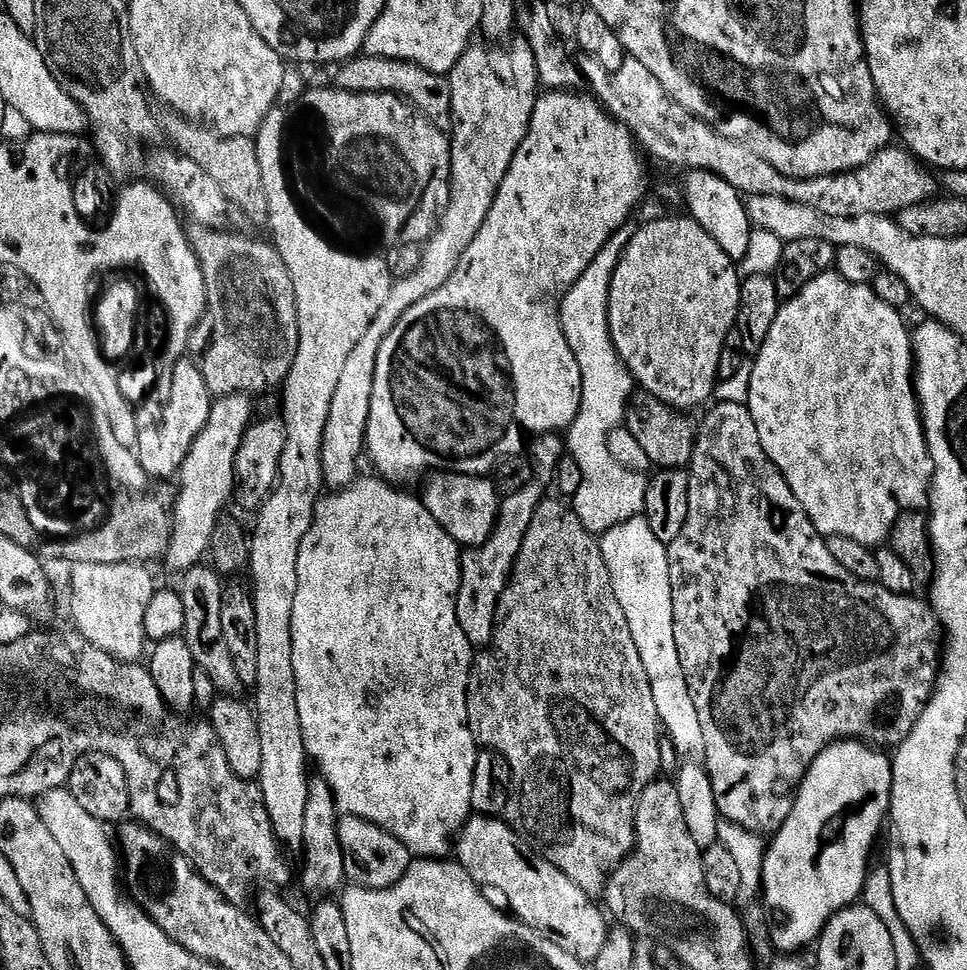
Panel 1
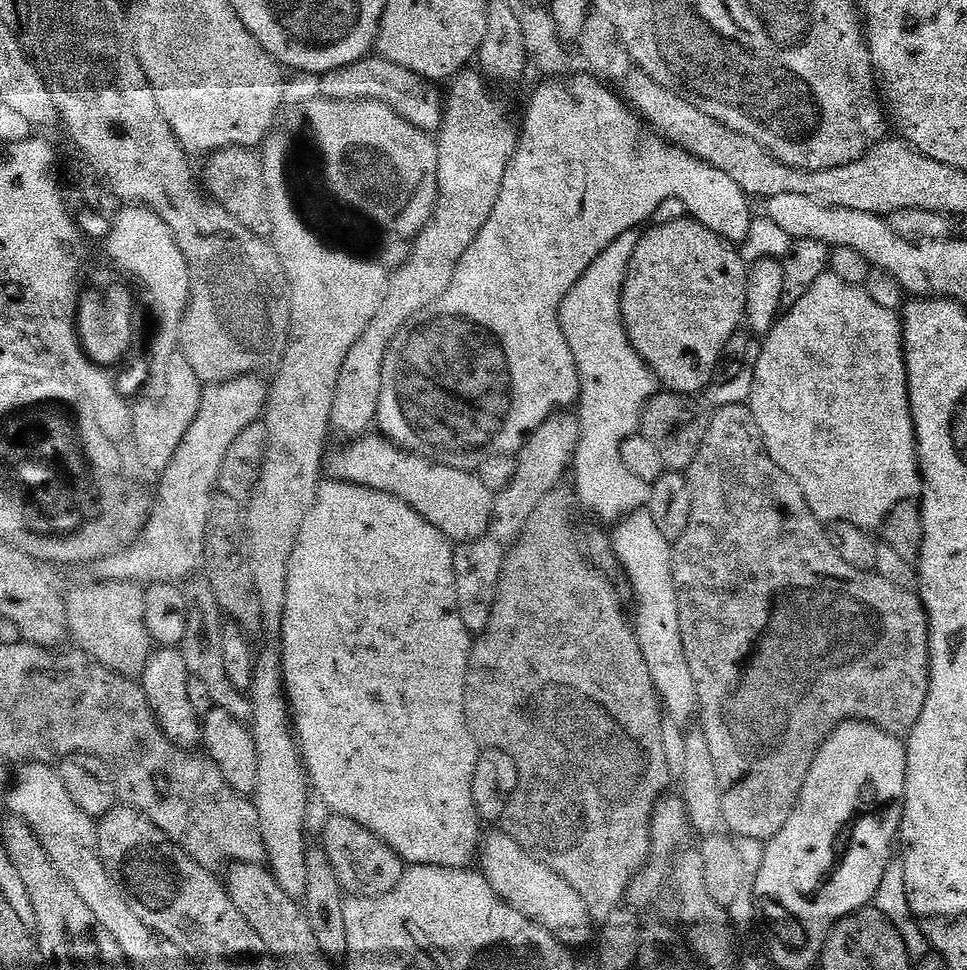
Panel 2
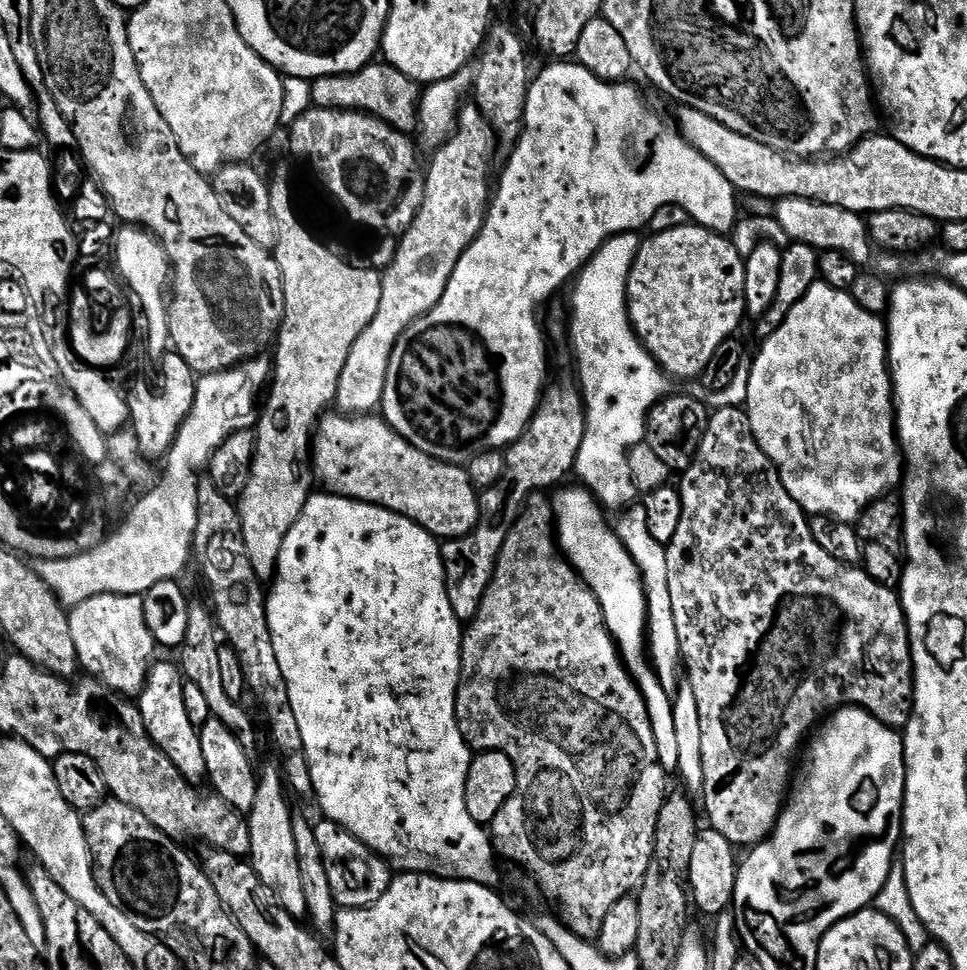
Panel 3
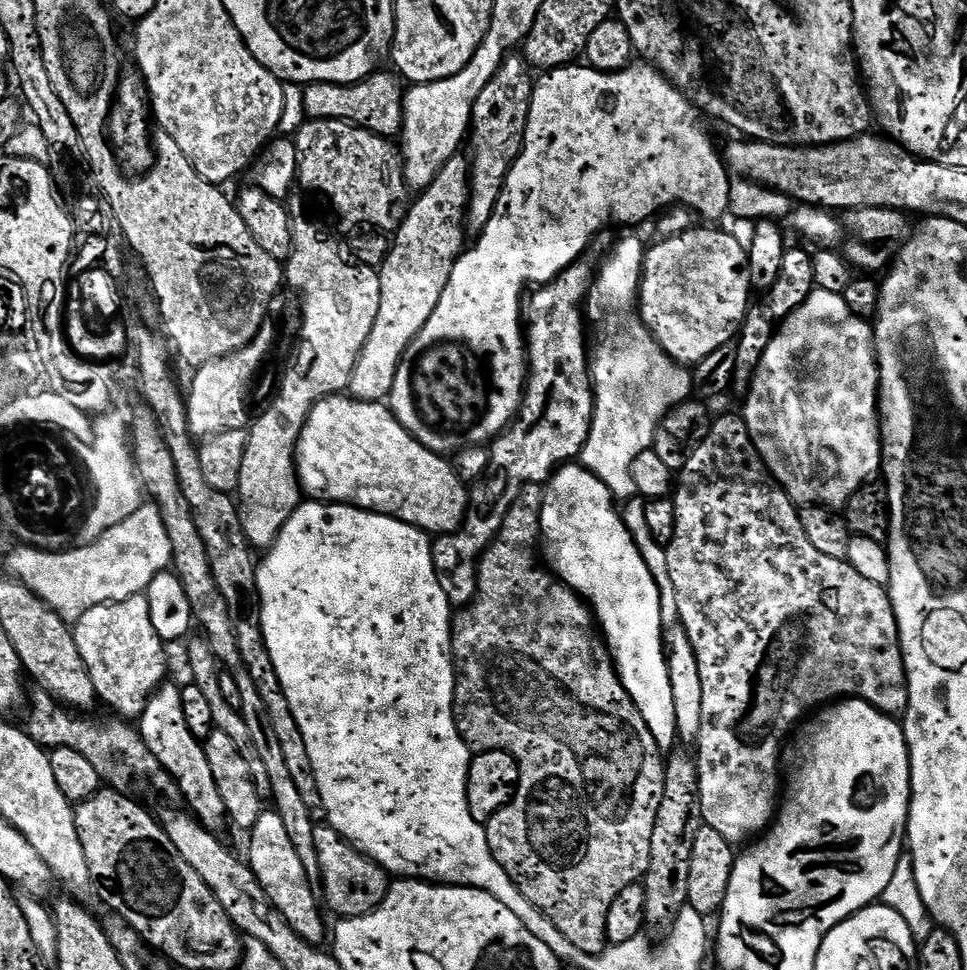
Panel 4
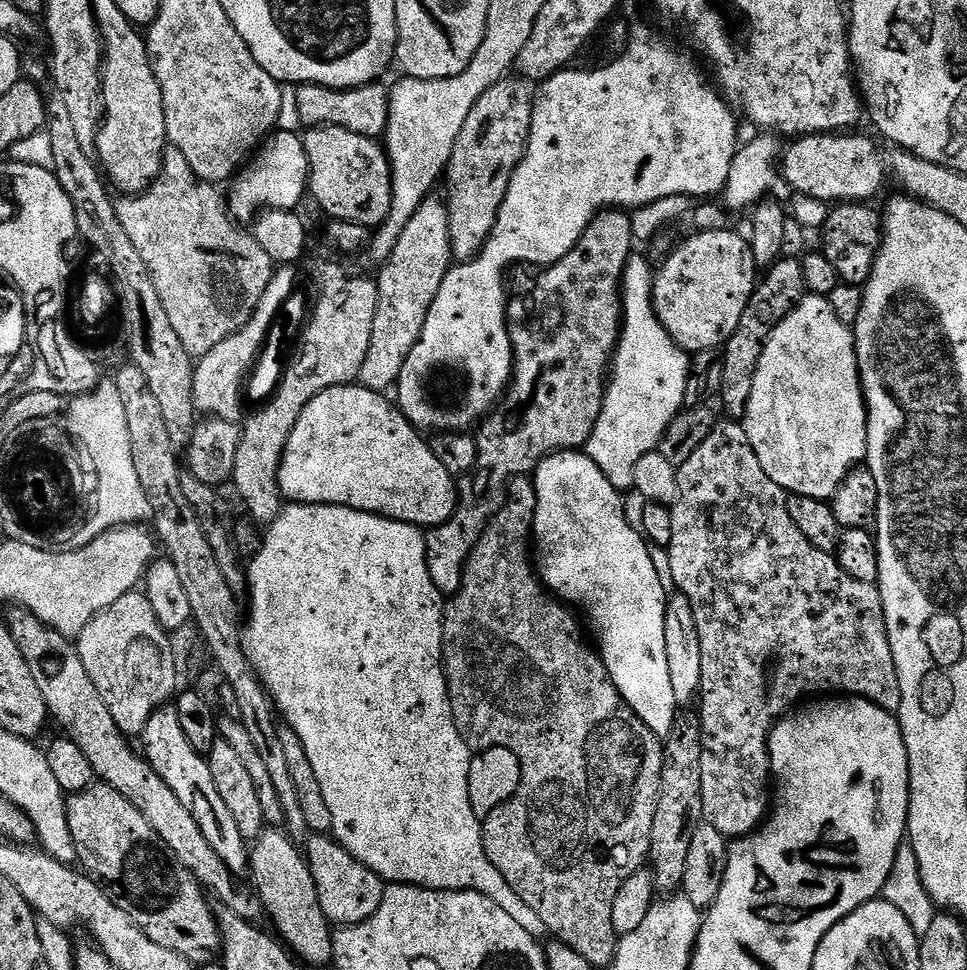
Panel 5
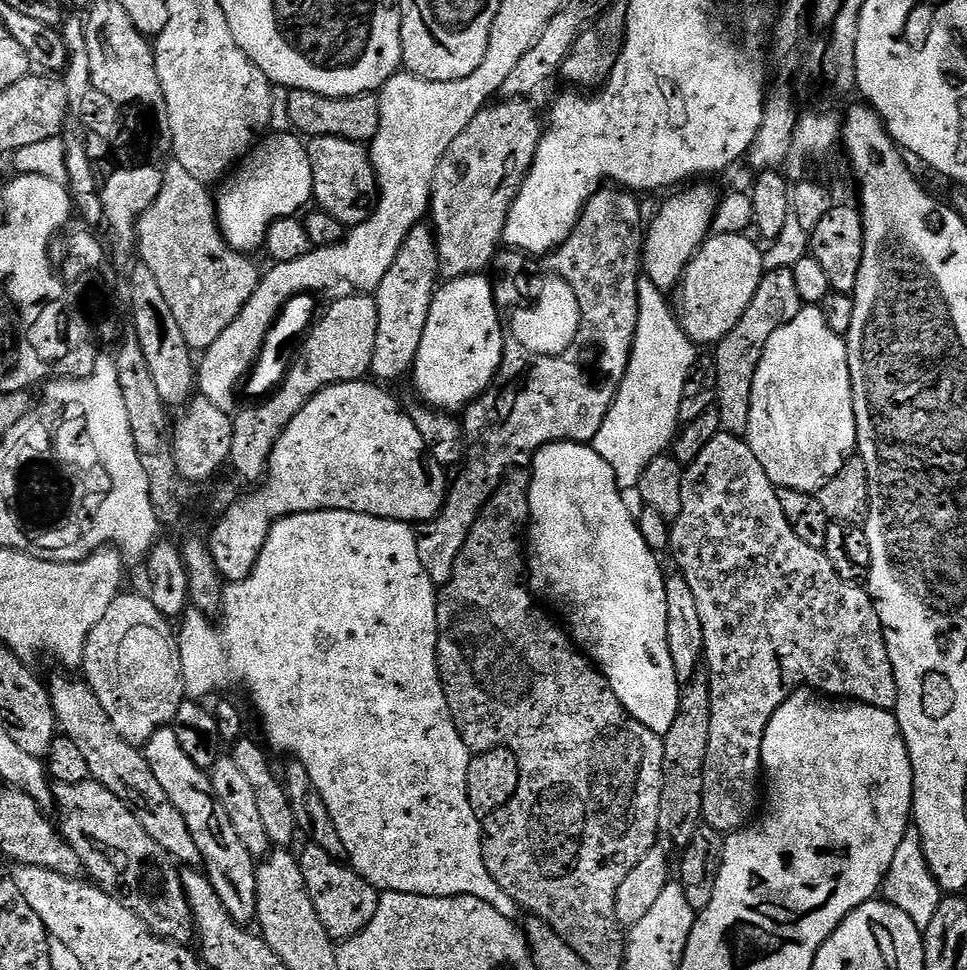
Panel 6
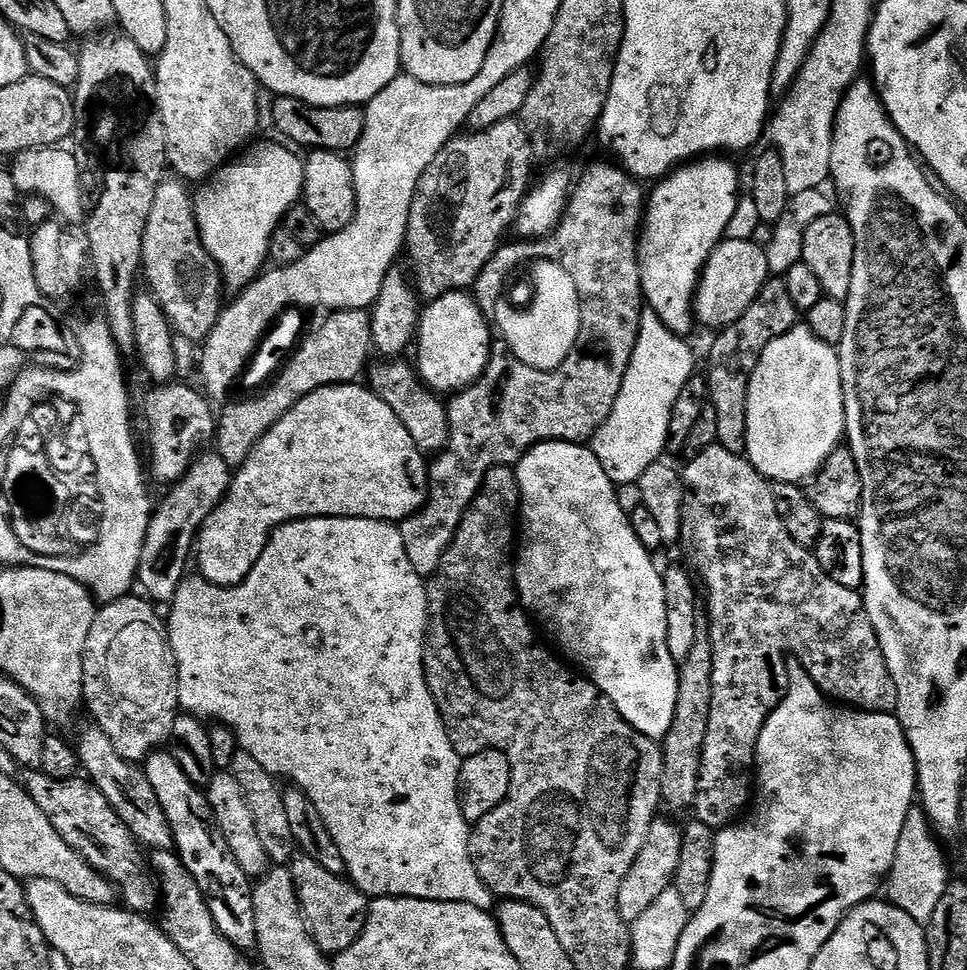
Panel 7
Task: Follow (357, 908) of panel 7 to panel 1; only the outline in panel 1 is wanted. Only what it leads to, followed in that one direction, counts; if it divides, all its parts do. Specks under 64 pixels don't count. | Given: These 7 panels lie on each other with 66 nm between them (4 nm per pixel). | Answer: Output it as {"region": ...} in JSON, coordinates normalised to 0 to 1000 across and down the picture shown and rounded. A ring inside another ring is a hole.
{"region":[[[353,840],[347,846],[350,868],[354,872],[356,886],[356,902],[367,914],[395,918],[407,913],[422,900],[428,890],[426,878],[407,864],[395,852],[383,847],[378,843]]]}

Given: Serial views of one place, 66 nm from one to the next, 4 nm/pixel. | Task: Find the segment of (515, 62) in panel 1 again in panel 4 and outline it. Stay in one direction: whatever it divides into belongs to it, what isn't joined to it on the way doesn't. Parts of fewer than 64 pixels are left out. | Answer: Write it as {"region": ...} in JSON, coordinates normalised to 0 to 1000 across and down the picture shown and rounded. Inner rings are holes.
{"region":[[[473,159],[457,171],[455,178],[445,188],[445,192],[433,199],[434,202],[425,207],[422,224],[415,229],[407,240],[405,257],[397,267],[397,273],[391,277],[395,295],[395,311],[391,311],[391,328],[387,328],[387,340],[383,340],[383,348],[378,348],[378,357],[374,357],[374,365],[366,377],[366,386],[362,386],[359,403],[367,412],[377,412],[392,416],[400,413],[405,406],[407,390],[412,390],[412,377],[428,348],[445,332],[445,324],[449,324],[449,315],[453,315],[453,307],[457,307],[457,299],[461,299],[461,291],[465,291],[465,282],[469,278],[476,261],[481,259],[480,239],[482,240],[482,224],[486,213],[486,169],[479,160]]]}

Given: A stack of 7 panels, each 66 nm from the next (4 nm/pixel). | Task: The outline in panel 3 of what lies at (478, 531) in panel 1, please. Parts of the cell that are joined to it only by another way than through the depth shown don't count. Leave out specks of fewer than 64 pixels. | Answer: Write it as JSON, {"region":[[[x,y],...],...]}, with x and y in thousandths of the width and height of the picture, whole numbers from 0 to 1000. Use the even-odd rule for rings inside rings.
{"region":[[[339,427],[332,432],[326,446],[325,457],[323,459],[323,480],[325,491],[328,496],[331,495],[336,504],[345,511],[357,511],[360,515],[372,515],[376,520],[386,520],[392,524],[403,526],[407,530],[416,530],[420,534],[427,536],[432,542],[440,544],[446,553],[454,555],[456,558],[468,557],[469,555],[478,555],[479,553],[487,553],[492,541],[496,539],[496,511],[494,504],[488,499],[488,494],[484,492],[483,481],[474,478],[462,478],[453,472],[449,472],[445,468],[441,468],[436,464],[432,464],[424,456],[420,456],[420,452],[416,452],[408,443],[401,438],[400,433],[389,427]]]}

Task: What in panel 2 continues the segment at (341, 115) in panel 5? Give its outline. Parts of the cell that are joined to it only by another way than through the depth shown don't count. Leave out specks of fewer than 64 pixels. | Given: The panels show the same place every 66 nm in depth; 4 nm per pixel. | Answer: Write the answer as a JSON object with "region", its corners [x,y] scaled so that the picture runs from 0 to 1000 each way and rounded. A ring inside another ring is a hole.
{"region":[[[392,56],[375,58],[370,64],[362,64],[362,68],[350,68],[350,72],[334,75],[331,98],[337,103],[395,105],[420,122],[420,126],[444,138],[454,137],[455,129],[459,126],[461,99],[456,88],[452,84],[442,82],[436,76],[428,76],[428,72],[420,72],[420,68],[412,68],[412,64],[403,64]]]}

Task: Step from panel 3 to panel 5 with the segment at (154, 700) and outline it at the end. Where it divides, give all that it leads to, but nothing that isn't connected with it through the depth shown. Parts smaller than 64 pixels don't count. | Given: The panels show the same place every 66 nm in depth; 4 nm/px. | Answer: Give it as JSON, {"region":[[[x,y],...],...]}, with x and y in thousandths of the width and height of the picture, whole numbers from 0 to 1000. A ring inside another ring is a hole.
{"region":[[[171,728],[165,730],[151,744],[147,756],[149,763],[148,778],[151,780],[154,790],[180,814],[180,820],[192,835],[201,841],[201,847],[205,849],[205,856],[209,856],[213,868],[217,868],[217,873],[230,889],[240,898],[240,902],[248,905],[252,899],[259,895],[259,870],[250,864],[250,856],[246,856],[246,851],[242,848],[242,842],[238,839],[234,827],[230,827],[230,822],[225,820],[224,812],[221,811],[221,801],[217,798],[217,790],[214,782],[192,762],[192,756],[188,753],[188,744],[184,744],[184,736],[181,729]]]}

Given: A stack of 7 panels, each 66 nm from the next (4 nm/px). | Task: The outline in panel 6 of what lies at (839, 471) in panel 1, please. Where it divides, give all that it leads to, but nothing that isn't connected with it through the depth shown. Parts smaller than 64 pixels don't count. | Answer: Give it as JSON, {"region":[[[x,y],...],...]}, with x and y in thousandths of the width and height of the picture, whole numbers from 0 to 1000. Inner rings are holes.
{"region":[[[848,315],[828,318],[825,328],[805,340],[788,361],[788,373],[780,386],[780,402],[776,410],[776,439],[771,446],[780,472],[788,476],[804,504],[816,503],[841,509],[861,495],[874,474],[886,465],[883,410],[879,398],[877,352],[855,334]]]}

